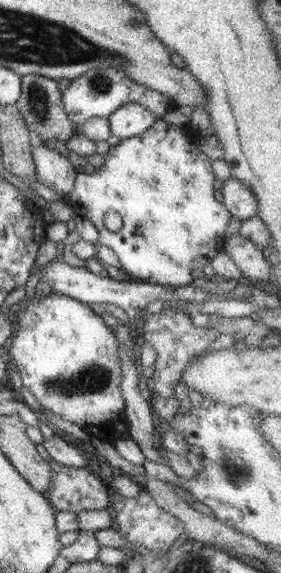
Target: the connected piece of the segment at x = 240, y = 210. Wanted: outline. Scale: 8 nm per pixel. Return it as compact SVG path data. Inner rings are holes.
M231 177L221 188L224 197L222 203L234 217L246 220L257 215L258 200L248 184Z

